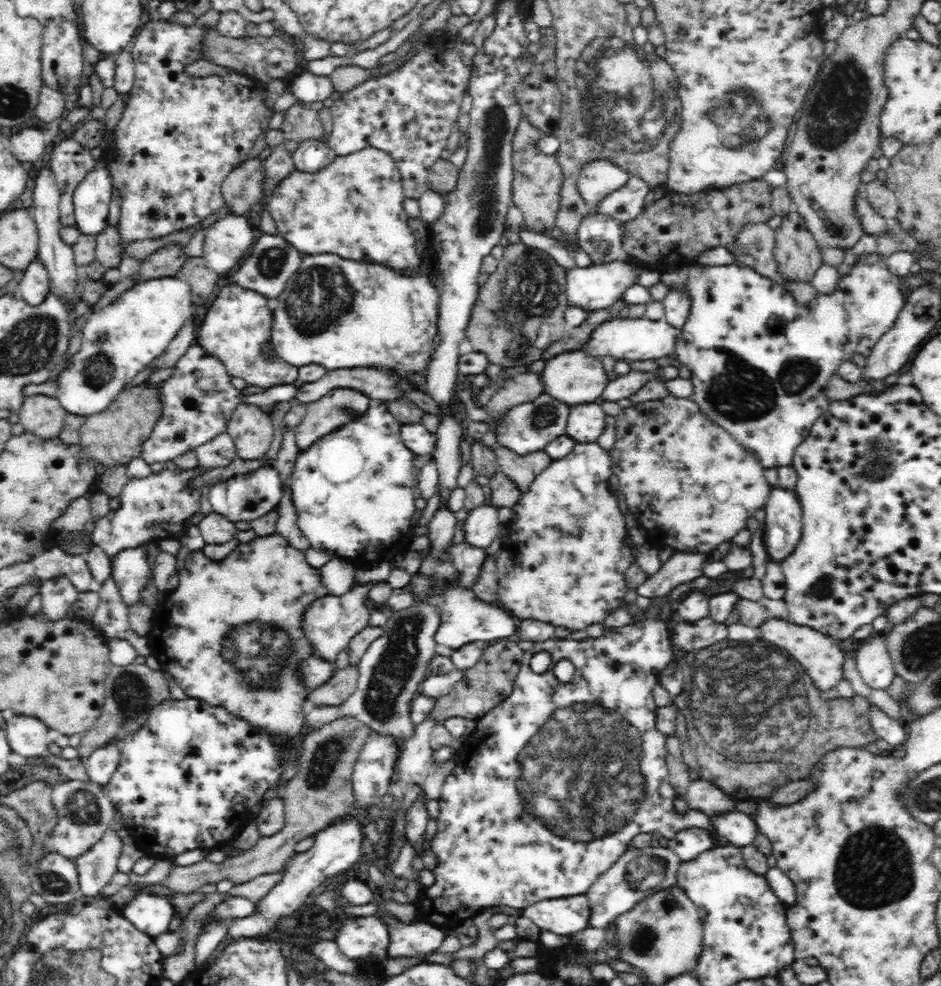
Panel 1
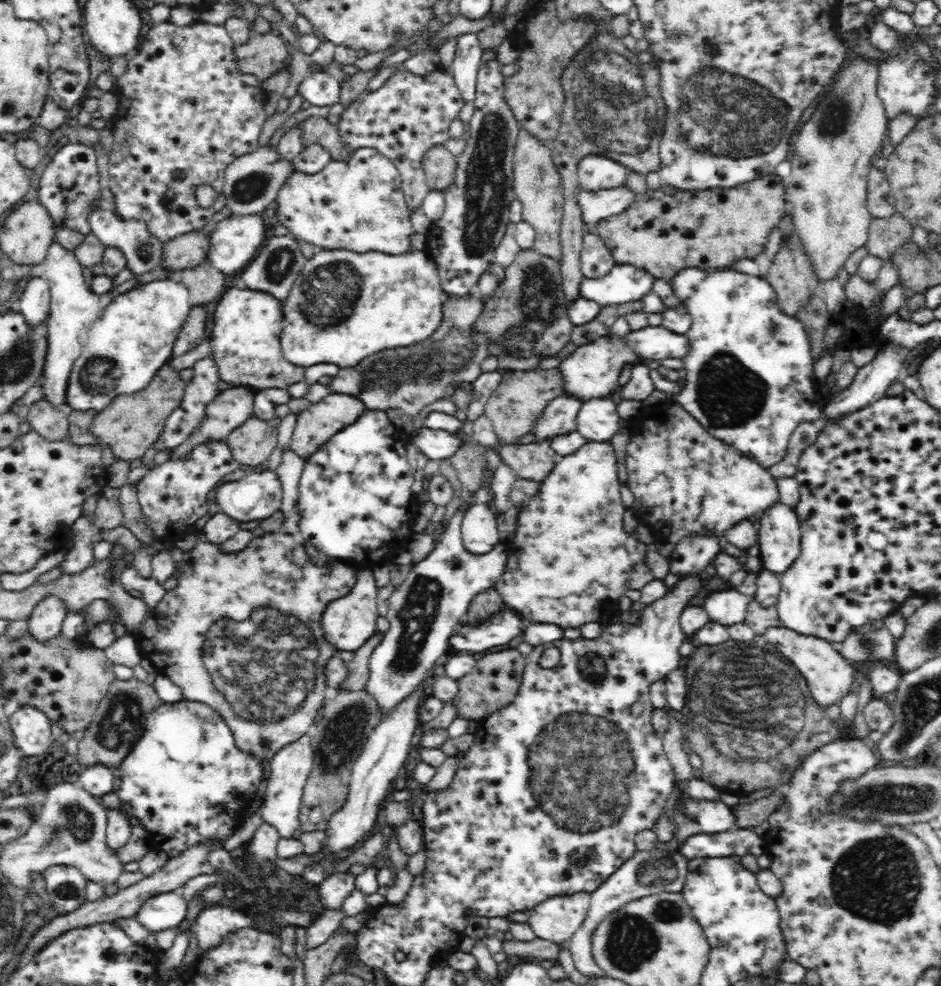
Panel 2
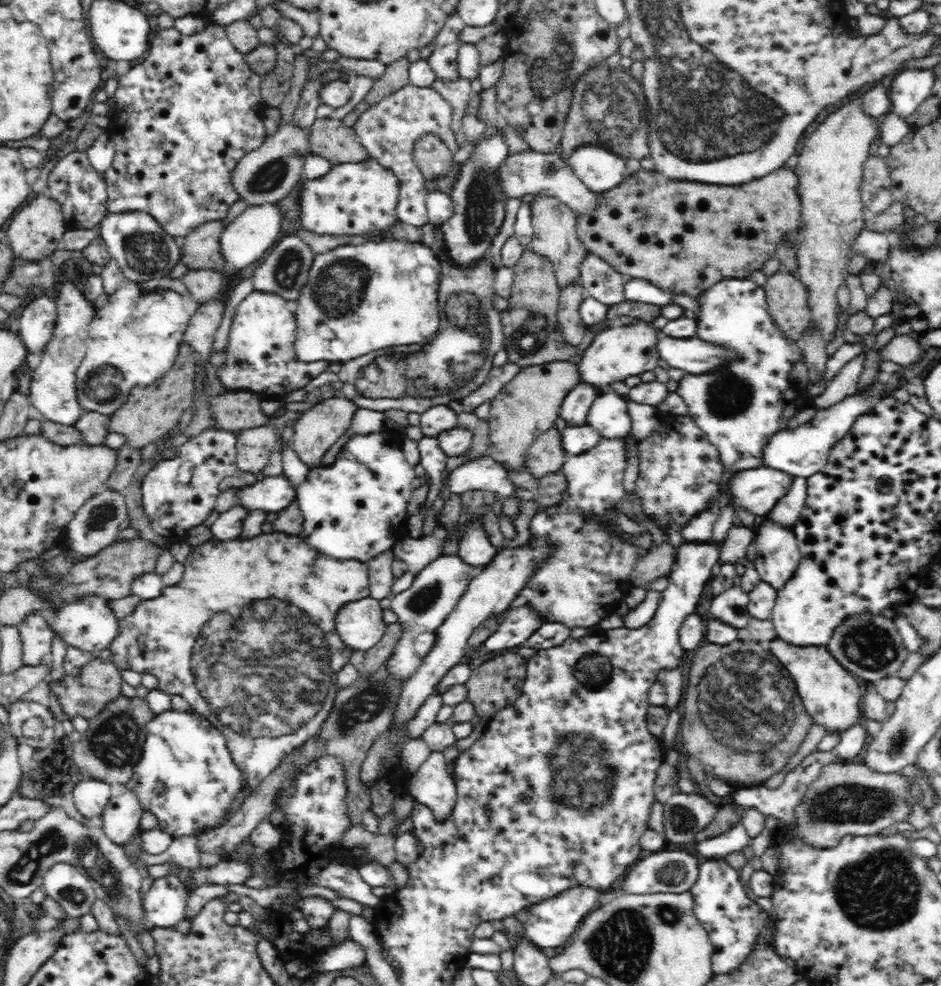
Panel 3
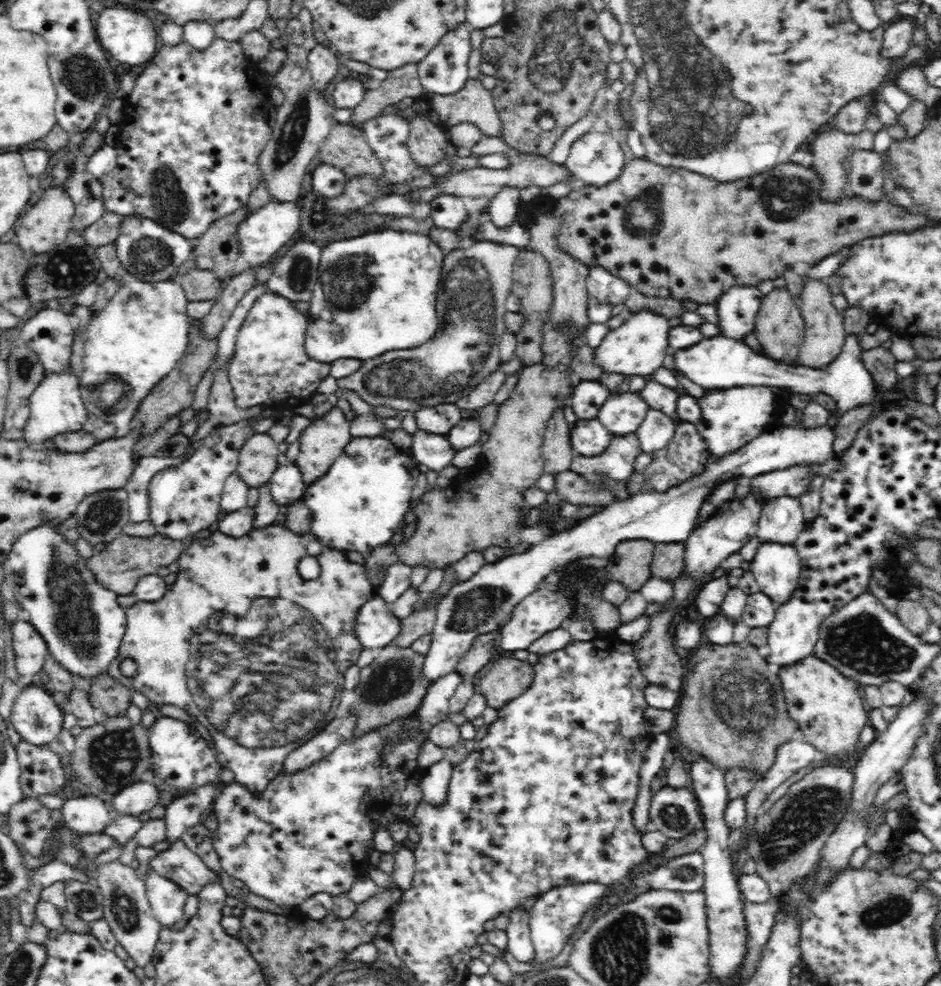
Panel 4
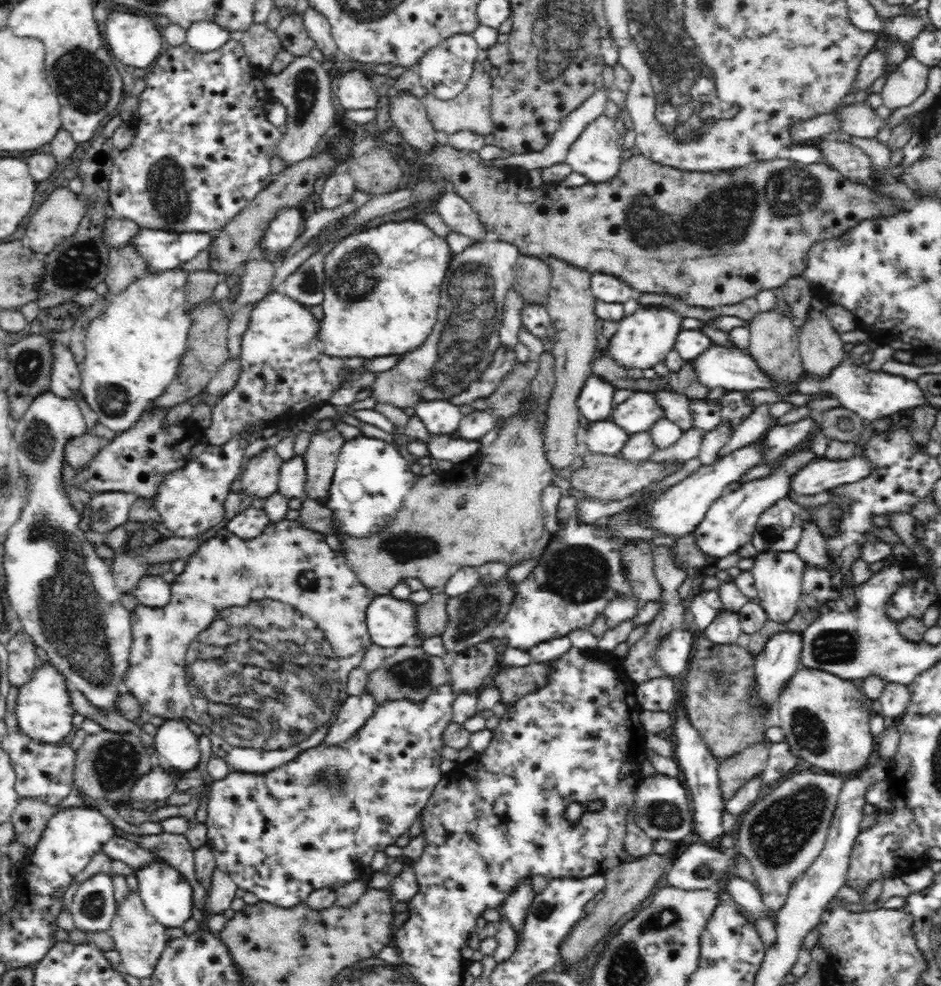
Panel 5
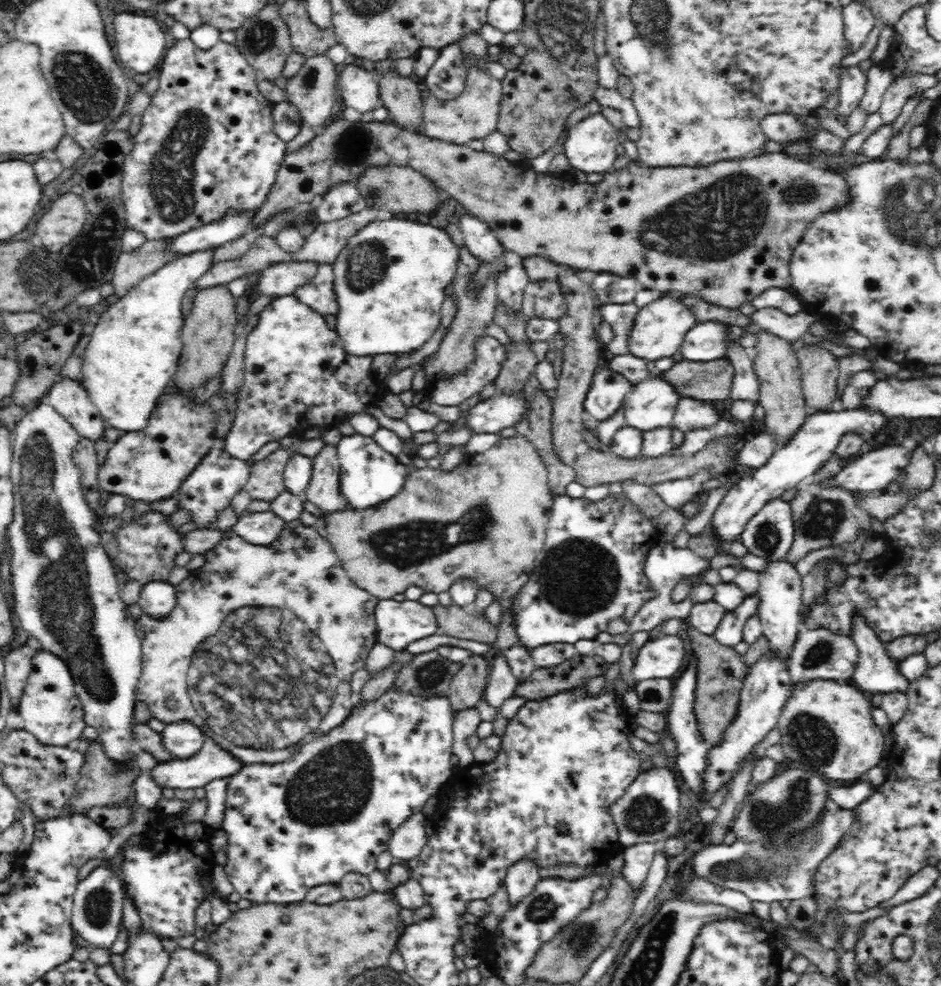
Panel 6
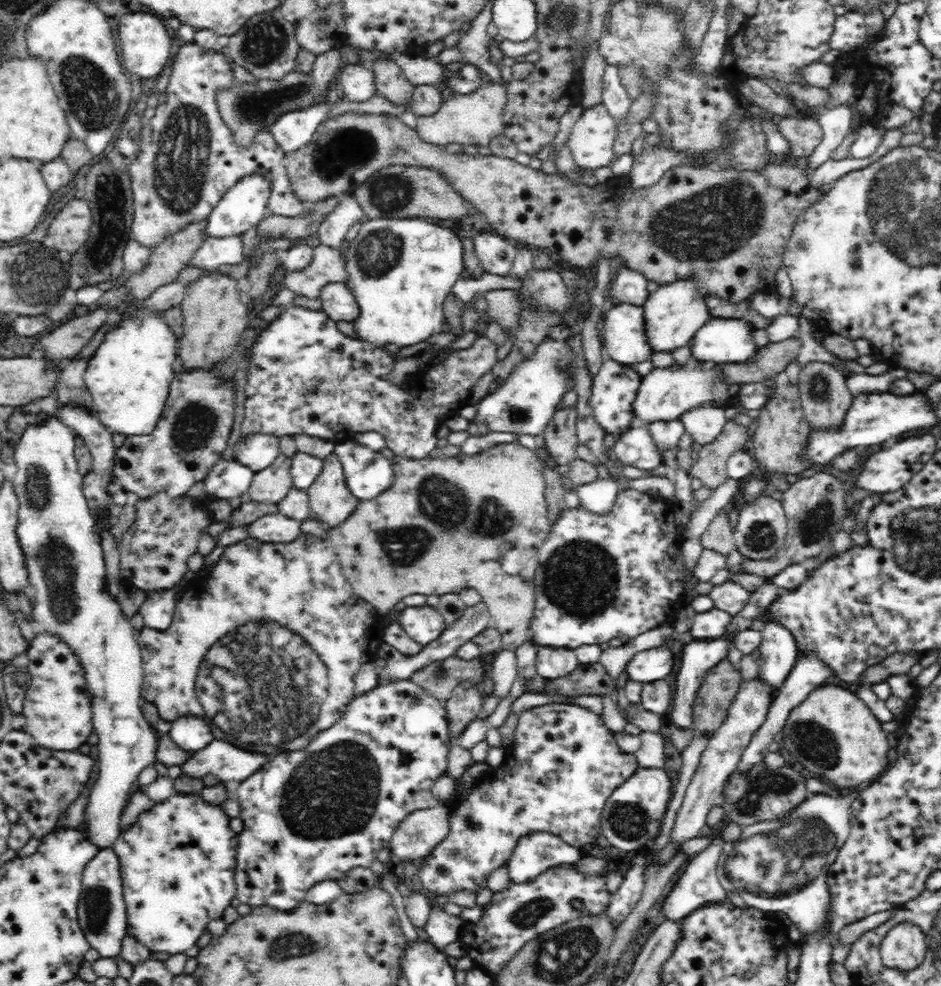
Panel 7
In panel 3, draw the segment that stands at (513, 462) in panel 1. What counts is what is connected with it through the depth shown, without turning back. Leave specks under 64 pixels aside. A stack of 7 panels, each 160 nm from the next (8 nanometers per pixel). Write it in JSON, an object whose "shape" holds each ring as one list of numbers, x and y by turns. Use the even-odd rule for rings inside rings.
{"shape":[[553,427,541,437,524,454,523,468,525,472,540,479,551,473,559,473,567,455,562,449,561,433]]}

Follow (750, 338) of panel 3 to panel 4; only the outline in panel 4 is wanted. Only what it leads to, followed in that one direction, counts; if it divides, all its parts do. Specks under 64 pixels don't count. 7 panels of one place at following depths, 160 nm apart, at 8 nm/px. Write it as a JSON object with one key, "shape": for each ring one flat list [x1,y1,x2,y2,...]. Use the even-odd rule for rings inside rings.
{"shape":[[735,284,724,289,713,304,719,334,737,341,752,336,764,295,757,285],[732,385,725,389,706,390,704,396,697,398,702,416,695,426,712,452,712,459,726,459,775,427,788,410,791,394,790,390,772,385],[734,476,734,478,726,478,724,482,716,482,716,486,700,503,695,528,704,524,706,520,714,518,726,504,730,504,734,498,737,498,736,488,742,484,742,478,743,476]]}

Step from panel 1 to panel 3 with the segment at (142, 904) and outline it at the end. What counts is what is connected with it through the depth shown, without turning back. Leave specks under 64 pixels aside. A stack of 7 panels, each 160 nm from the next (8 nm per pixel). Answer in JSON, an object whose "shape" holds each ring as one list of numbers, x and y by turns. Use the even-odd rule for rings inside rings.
{"shape":[[175,874,154,879,150,890,143,894,146,922,152,928,173,929,178,922,182,922,186,917,188,892,184,883]]}

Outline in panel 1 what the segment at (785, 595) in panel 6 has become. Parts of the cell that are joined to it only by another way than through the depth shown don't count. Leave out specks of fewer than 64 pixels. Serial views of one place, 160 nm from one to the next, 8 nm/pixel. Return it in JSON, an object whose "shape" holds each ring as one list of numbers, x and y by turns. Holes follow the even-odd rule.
{"shape":[[772,487,765,502,766,518,761,526,768,557,782,562,796,548,803,529,800,499,795,490]]}

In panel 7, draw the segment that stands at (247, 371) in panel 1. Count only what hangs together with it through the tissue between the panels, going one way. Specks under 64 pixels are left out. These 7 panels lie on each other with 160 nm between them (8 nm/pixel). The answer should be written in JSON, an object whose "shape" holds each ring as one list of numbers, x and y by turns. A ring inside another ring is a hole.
{"shape":[[296,305,284,306,284,308,280,310,278,317,270,321,264,327,264,330,258,334,256,340,254,340,254,344,252,344,252,348,250,348,250,361,249,367,247,368,248,382,246,382,246,402,244,402,244,412,246,416,244,416,242,426,240,426,242,429,241,437,252,437,253,435,264,434,273,435,280,439,281,436,293,437,294,435,308,435,337,442,343,441,346,437,356,433,374,431,382,435,386,442,386,447,394,453,395,457,412,460,426,459,429,457,429,453,437,447,438,438,436,438,436,431,439,426,450,417,456,415,458,408,469,404,472,386,474,386,486,372,491,372,492,367,498,363,498,347,498,345,490,341,490,339,482,333,482,335,476,337,470,348,454,350,453,353,450,353,447,358,439,364,427,366,421,376,427,379,428,390,432,388,432,392,424,392,424,388,414,388,410,385,406,388,402,387,402,385,394,386,390,384,385,376,392,370,396,359,380,348,374,348,369,346,369,344,356,340,352,336,345,335,339,331,336,322,324,314,324,311,316,311]]}

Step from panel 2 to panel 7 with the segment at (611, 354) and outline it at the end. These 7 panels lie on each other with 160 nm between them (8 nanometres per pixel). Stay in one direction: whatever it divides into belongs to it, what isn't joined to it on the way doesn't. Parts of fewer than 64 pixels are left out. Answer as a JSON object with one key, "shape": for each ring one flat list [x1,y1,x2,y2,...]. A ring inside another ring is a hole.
{"shape":[[676,280,648,294,643,304,643,315,645,342,652,353,671,353,686,346,692,340,694,332,712,317,707,312,703,293,698,290,695,280]]}

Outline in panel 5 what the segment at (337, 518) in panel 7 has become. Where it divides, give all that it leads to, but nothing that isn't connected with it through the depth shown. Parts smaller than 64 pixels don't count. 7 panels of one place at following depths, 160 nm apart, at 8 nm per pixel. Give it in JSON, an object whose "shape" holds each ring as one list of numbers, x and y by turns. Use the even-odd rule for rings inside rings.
{"shape":[[336,428,310,435,309,448,306,448,301,457,305,464,306,498,320,502,328,499,335,464,346,442,342,432,338,432]]}

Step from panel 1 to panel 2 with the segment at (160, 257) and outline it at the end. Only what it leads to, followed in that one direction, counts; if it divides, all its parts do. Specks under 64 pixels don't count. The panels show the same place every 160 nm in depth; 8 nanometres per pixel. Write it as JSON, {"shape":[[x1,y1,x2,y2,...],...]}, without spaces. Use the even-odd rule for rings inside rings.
{"shape":[[193,231,166,241,161,250,160,267,179,273,198,266,207,256,209,237,202,231]]}

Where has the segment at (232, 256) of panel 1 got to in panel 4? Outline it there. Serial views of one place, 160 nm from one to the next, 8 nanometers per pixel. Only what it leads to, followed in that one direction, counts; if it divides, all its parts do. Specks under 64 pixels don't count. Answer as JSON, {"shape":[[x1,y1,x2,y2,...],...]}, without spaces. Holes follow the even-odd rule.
{"shape":[[270,200,250,214,237,226,237,247,239,257,252,268,258,268,280,250,296,234,300,222,300,211,295,202]]}

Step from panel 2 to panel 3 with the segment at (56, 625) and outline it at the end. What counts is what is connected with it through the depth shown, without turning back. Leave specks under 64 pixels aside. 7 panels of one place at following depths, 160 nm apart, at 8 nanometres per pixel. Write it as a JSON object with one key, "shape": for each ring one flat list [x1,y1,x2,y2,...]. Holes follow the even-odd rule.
{"shape":[[42,613,29,614,20,624,17,624,22,639,24,664,38,665,42,658,51,652,55,632]]}

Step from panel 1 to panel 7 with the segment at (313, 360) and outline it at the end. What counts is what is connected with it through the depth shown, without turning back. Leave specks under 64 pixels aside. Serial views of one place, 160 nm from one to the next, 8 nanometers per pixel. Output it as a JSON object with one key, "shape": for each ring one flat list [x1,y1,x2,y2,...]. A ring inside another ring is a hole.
{"shape":[[420,218,363,219,357,236,349,242,344,256,345,287,356,299,359,313,352,322,356,332,354,338,374,348,384,348,388,344,406,347,431,340,444,321,443,304,451,293,453,282,465,270,463,248,460,238,448,228,430,224,430,220]]}

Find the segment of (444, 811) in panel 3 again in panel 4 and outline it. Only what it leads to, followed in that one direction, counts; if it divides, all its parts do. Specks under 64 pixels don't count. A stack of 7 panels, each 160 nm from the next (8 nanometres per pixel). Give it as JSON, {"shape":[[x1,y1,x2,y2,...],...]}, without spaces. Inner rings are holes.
{"shape":[[445,758,425,769,419,782,423,800,432,806,442,806,448,795,453,765]]}

